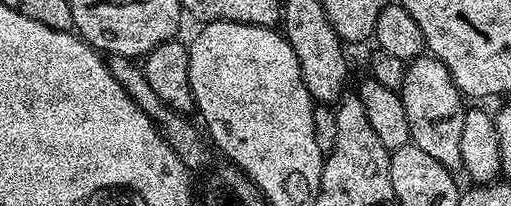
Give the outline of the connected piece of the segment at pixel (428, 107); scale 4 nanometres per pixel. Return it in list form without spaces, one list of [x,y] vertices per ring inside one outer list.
[[[430,53],[410,60],[406,64],[398,93],[403,98],[405,113],[409,117],[409,133],[415,147],[441,161],[445,169],[453,173],[462,172],[461,129],[465,99],[446,65]]]

